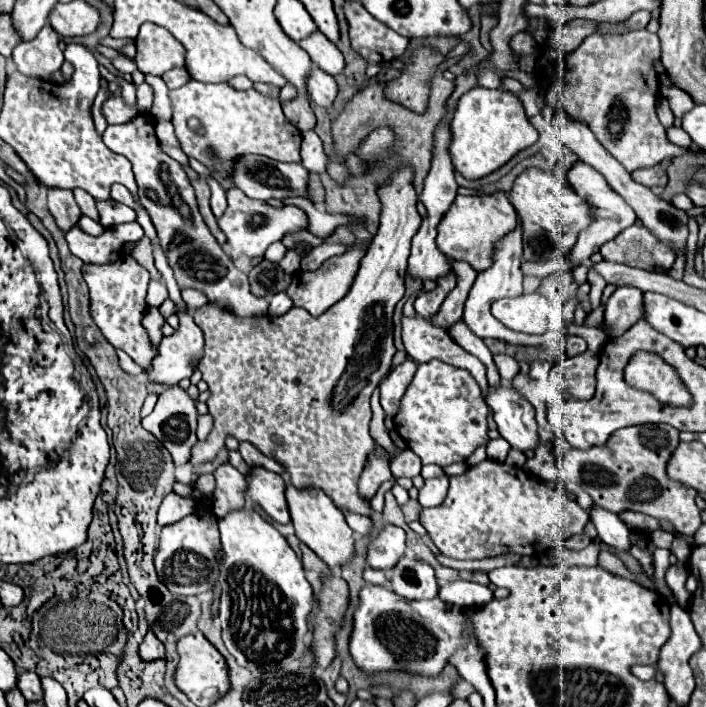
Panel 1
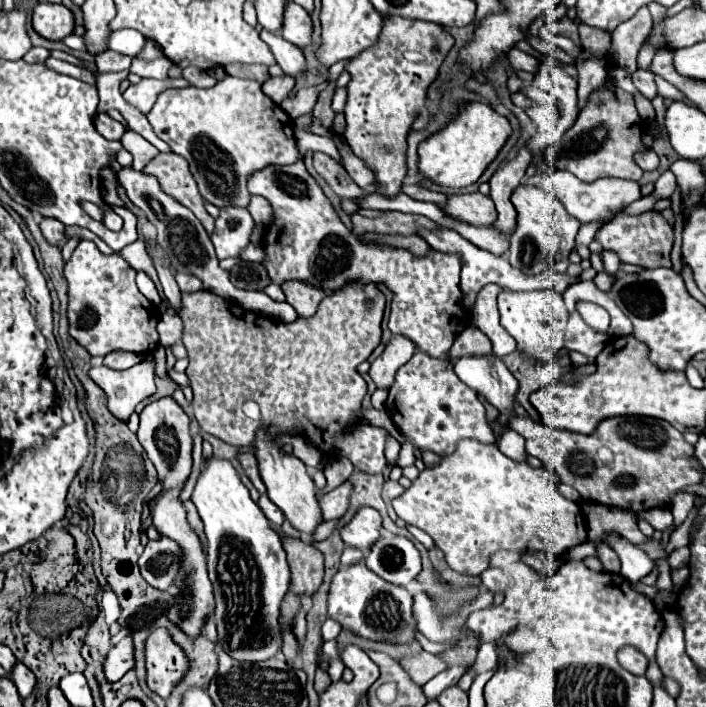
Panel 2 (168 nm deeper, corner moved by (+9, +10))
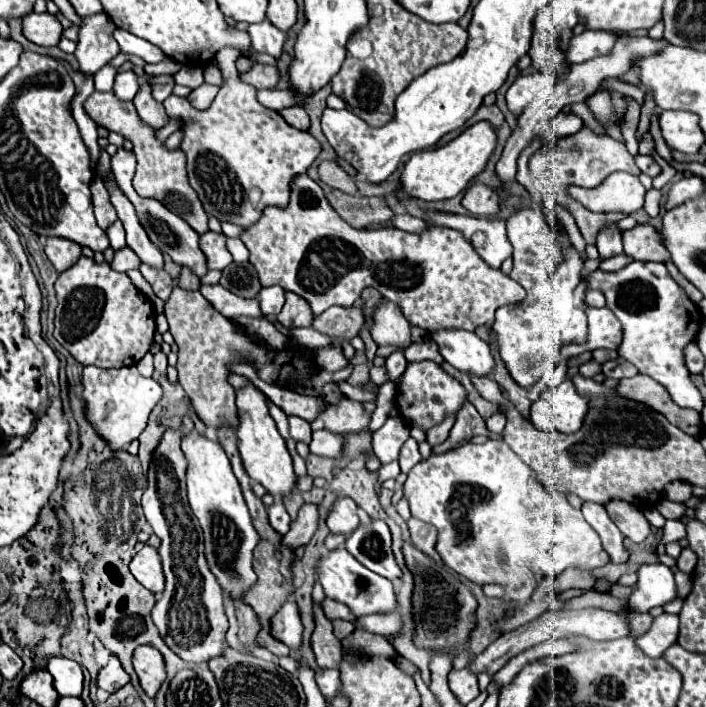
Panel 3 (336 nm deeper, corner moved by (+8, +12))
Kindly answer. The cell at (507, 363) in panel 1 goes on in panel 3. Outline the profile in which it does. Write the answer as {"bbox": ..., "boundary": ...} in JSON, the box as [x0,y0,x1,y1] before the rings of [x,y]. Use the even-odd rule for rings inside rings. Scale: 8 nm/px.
{"bbox":[404,339,443,365],"boundary":[[[430,339],[422,343],[412,343],[410,347],[404,351],[404,356],[408,362],[432,360],[439,365],[443,364],[443,357],[439,354],[437,345]]]}

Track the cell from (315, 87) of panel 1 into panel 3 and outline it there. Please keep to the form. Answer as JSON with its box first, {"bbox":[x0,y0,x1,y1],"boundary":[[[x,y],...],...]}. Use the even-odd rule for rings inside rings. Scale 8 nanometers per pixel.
{"bbox":[247,20,287,56],"boundary":[[[269,20],[257,22],[257,24],[249,24],[247,34],[251,36],[251,44],[257,52],[267,52],[271,56],[279,56],[283,52],[283,44],[287,34],[281,32],[279,28],[275,28]]]}

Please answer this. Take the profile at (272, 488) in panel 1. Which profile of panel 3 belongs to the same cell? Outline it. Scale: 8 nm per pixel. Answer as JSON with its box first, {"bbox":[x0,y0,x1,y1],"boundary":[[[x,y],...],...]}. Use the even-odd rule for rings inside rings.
{"bbox":[269,500,291,534],"boundary":[[[277,500],[277,502],[269,508],[269,524],[271,524],[271,528],[275,528],[275,532],[279,532],[279,534],[285,534],[285,532],[289,530],[289,522],[291,522],[291,518],[289,518],[287,510],[285,510],[283,504]]]}

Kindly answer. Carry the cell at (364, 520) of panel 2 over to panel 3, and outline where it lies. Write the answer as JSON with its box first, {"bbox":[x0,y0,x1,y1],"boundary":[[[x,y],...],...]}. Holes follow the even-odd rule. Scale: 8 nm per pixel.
{"bbox":[325,496,359,536],"boundary":[[[347,496],[337,498],[329,510],[325,524],[333,534],[343,534],[343,536],[347,536],[347,532],[351,534],[359,526],[357,504]]]}

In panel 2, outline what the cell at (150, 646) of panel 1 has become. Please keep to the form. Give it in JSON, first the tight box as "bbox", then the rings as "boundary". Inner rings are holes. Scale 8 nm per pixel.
{"bbox":[104,638,134,682],"boundary":[[[124,638],[108,652],[108,658],[104,662],[104,672],[110,682],[116,682],[130,668],[134,668],[134,642],[132,638]]]}

